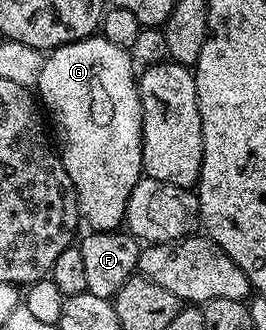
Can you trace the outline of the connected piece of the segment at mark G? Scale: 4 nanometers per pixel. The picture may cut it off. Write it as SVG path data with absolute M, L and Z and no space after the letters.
M102 36L58 46L43 59L37 98L49 115L65 172L73 180L82 221L92 231L119 230L130 194L144 177L143 109L130 53Z

